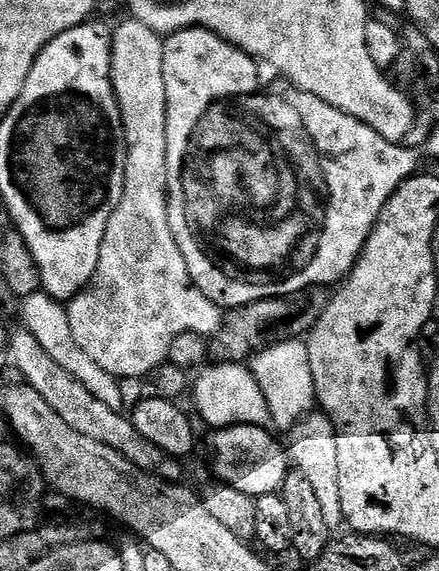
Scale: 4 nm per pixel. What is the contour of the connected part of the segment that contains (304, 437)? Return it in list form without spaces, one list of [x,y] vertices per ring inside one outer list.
[[[319,411],[306,414],[288,432],[287,437],[289,437],[287,455],[290,464],[310,480],[312,490],[315,491],[315,497],[319,502],[319,509],[322,512],[323,525],[327,527],[331,535],[338,534],[337,531],[341,527],[344,528],[346,519],[342,513],[342,501],[339,499],[338,443],[332,420]]]

